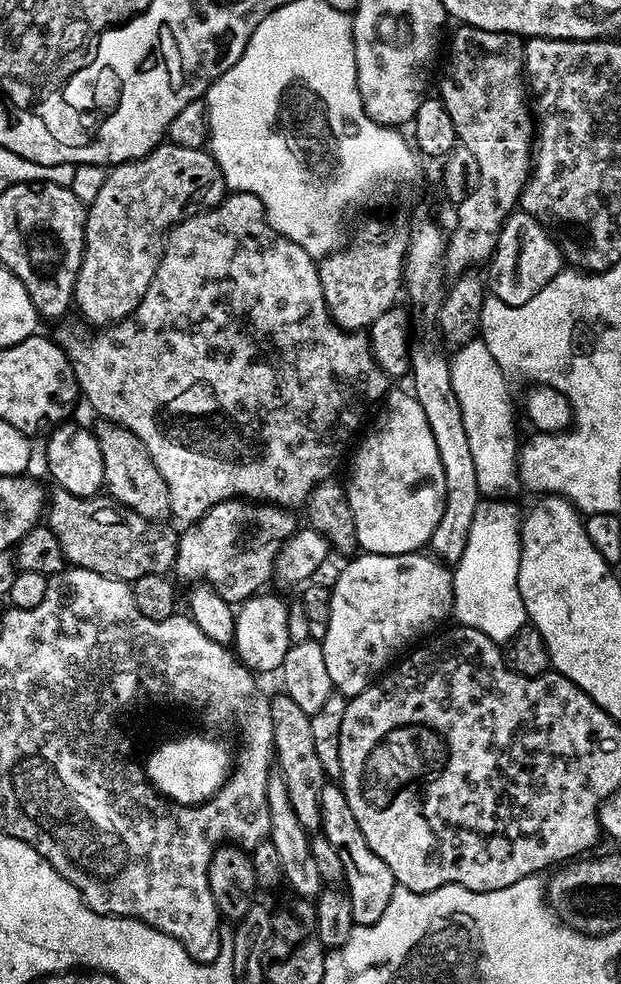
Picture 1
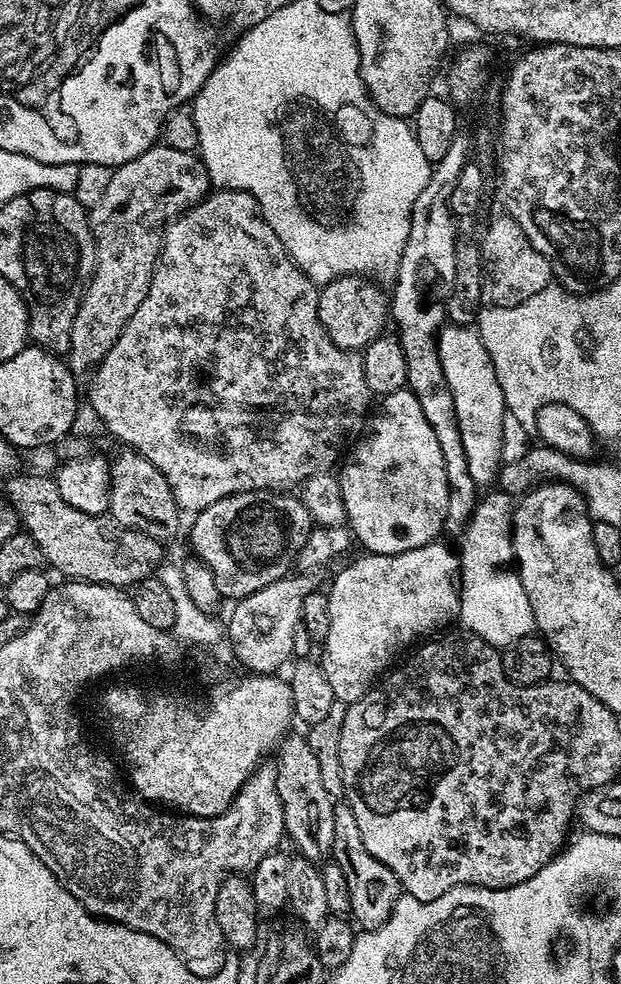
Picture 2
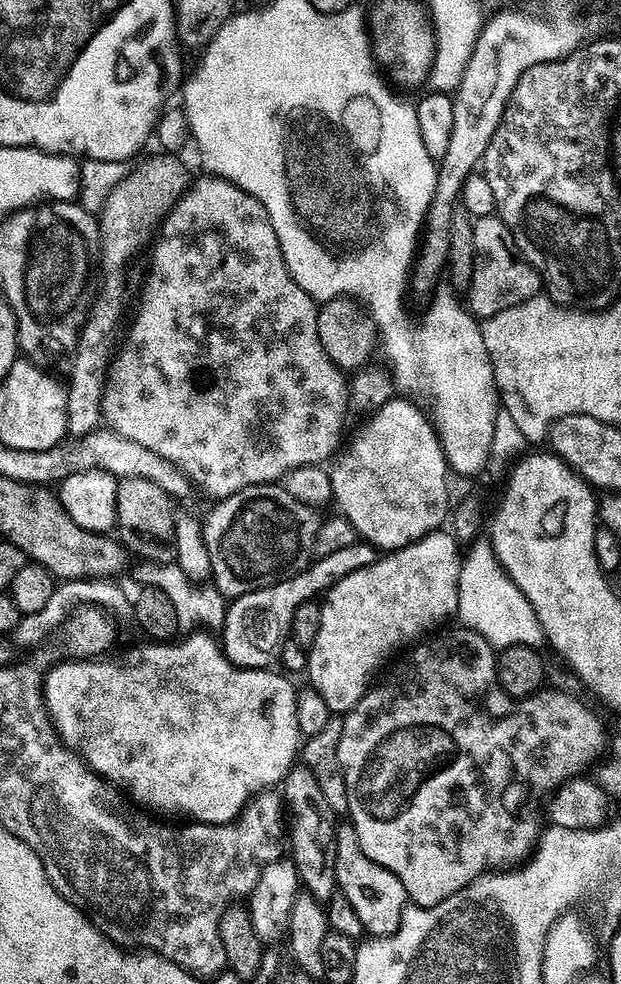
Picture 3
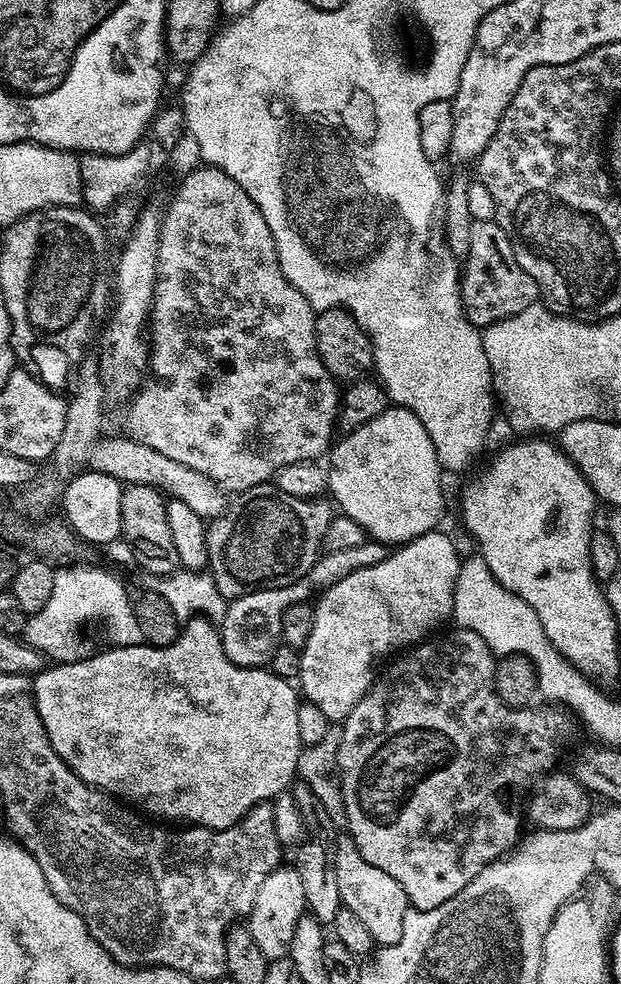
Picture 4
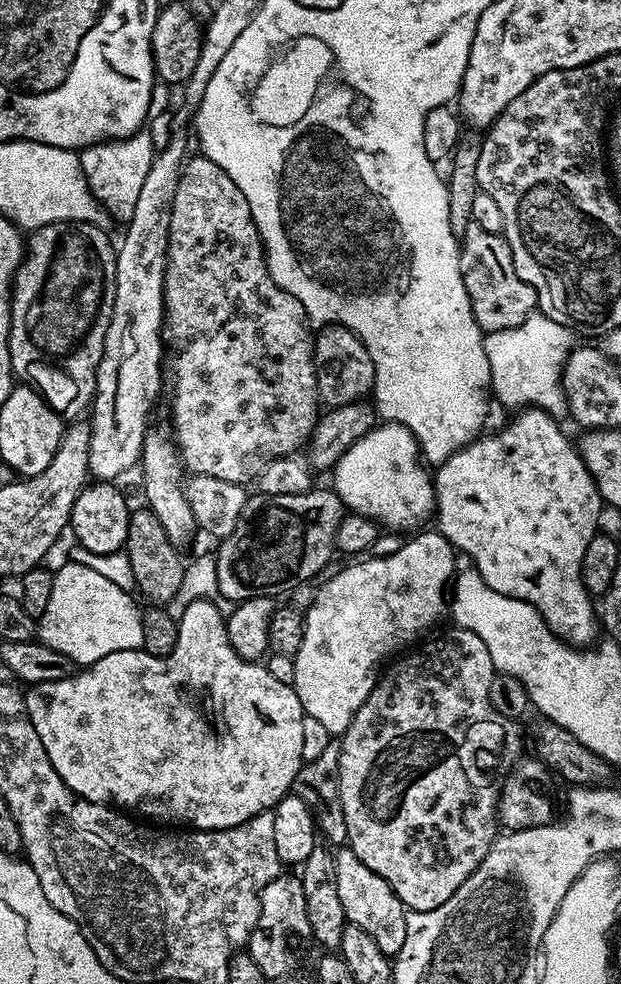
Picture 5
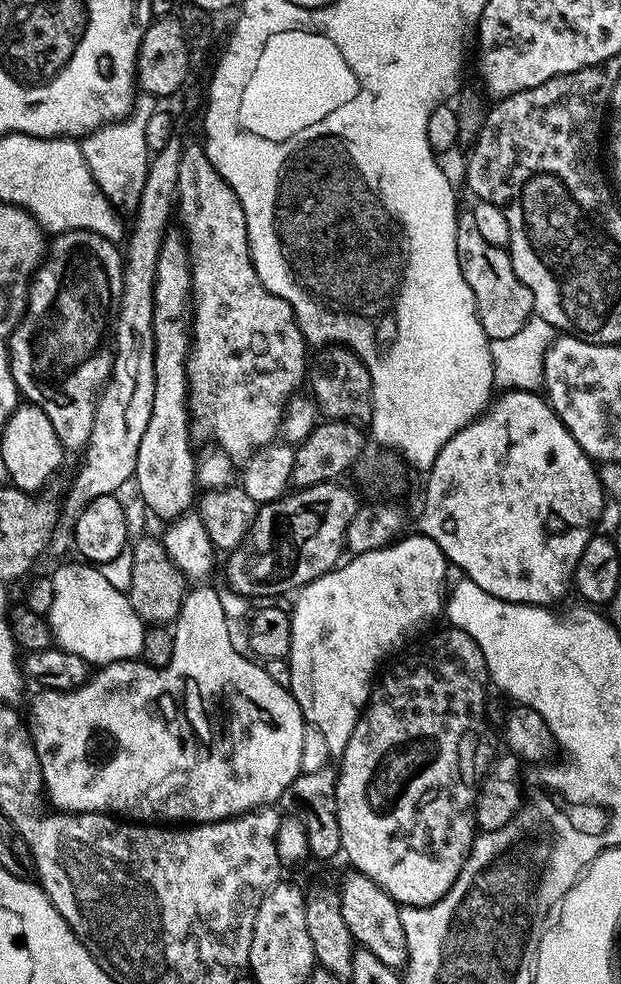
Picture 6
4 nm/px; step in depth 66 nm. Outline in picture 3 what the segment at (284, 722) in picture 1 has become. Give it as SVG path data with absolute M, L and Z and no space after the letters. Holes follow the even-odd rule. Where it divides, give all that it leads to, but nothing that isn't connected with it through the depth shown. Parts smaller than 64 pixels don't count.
M303 762L292 765L282 781L282 804L286 809L286 836L292 840L290 858L296 864L301 885L316 900L327 902L336 887L336 825L337 813L330 810L330 802L318 786L318 778Z

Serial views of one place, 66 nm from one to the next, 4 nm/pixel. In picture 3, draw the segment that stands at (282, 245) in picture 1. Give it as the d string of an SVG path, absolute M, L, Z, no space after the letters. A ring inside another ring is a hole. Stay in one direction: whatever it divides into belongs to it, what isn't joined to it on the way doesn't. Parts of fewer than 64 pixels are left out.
M204 174L201 177L201 180L193 179L189 183L187 192L164 217L158 235L151 245L152 269L144 280L140 309L132 320L128 341L119 345L108 365L108 379L104 381L104 397L100 403L100 411L103 423L113 432L122 434L122 438L130 438L130 442L146 446L146 450L154 450L154 454L178 466L178 470L184 473L195 487L197 484L206 495L223 498L246 486L283 481L295 468L311 464L323 465L331 461L341 447L340 435L344 432L344 419L347 418L348 412L350 413L350 380L326 354L318 338L317 301L313 300L310 294L306 294L306 290L302 290L298 282L294 282L282 258L274 226L270 226L270 218L262 202L246 194L246 190L242 190L237 184L232 184L220 176Z

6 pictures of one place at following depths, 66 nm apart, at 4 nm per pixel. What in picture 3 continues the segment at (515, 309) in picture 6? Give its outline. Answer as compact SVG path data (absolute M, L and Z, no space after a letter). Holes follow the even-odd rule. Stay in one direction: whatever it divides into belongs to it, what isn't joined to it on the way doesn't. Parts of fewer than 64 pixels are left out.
M493 214L491 216L475 217L472 221L472 229L474 230L474 270L472 271L470 286L466 290L466 296L468 296L466 307L473 316L477 318L493 316L510 306L518 306L522 302L526 302L530 297L541 291L541 273L529 266L524 261L523 256L516 251L514 238L507 226L500 221L499 216Z

